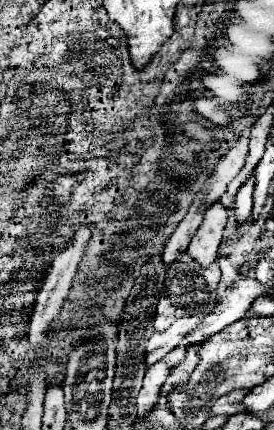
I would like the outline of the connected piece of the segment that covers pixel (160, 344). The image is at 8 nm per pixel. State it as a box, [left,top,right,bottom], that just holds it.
[145,306,217,368]

